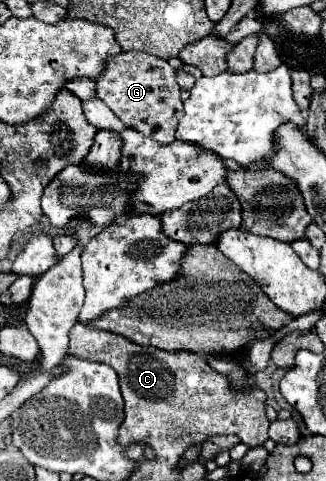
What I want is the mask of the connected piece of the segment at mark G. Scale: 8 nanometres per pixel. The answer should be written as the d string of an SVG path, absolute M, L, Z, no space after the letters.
M120 51L106 59L104 71L96 77L96 95L126 127L132 127L158 143L172 143L176 139L174 133L184 109L176 71L168 61L144 51Z

